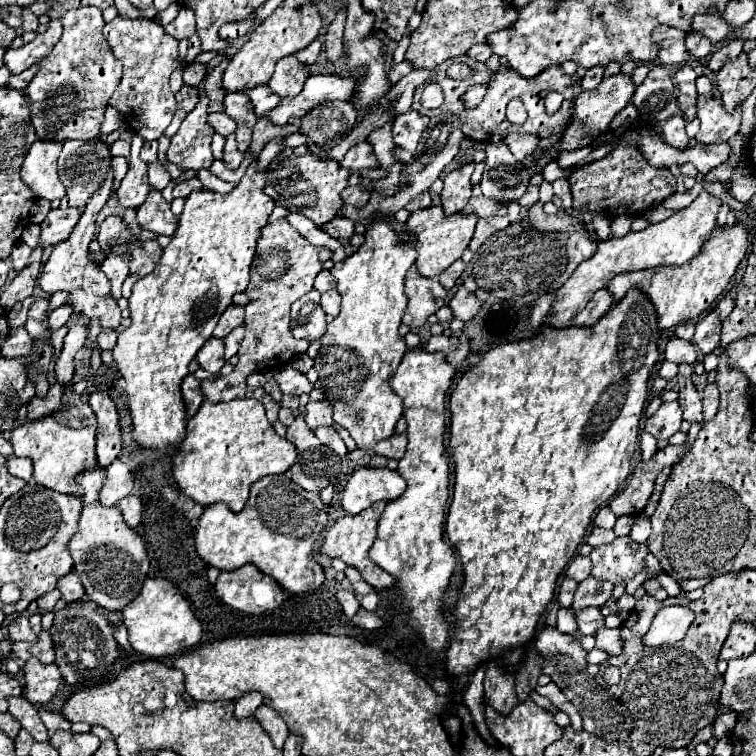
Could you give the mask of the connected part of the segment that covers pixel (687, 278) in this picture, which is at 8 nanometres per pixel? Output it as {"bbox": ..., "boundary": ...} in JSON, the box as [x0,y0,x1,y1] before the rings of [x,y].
{"bbox":[608,224,748,330],"boundary":[[[742,224],[730,228],[716,228],[708,236],[708,242],[702,246],[700,254],[692,258],[692,262],[678,268],[656,268],[656,270],[638,270],[638,272],[620,274],[608,284],[608,292],[612,294],[614,302],[620,302],[630,288],[638,288],[654,304],[658,326],[662,330],[668,330],[688,320],[700,318],[724,292],[746,252],[748,252],[748,232],[744,230]]]}

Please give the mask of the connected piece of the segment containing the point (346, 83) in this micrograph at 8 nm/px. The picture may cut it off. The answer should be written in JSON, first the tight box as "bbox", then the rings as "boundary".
{"bbox":[266,74,358,124],"boundary":[[[318,74],[308,76],[304,90],[296,98],[284,98],[272,114],[266,114],[276,124],[286,124],[292,116],[306,116],[312,108],[326,100],[352,100],[356,94],[358,76],[332,76],[332,74]]]}

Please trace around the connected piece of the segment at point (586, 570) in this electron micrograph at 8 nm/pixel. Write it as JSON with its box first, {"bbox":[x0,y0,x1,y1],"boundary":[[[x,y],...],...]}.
{"bbox":[566,556,592,582],"boundary":[[[576,556],[576,558],[570,562],[570,566],[568,566],[568,570],[566,570],[566,576],[568,576],[568,578],[574,578],[576,582],[582,582],[590,572],[592,572],[592,562],[590,562],[590,558],[588,558],[588,556]]]}

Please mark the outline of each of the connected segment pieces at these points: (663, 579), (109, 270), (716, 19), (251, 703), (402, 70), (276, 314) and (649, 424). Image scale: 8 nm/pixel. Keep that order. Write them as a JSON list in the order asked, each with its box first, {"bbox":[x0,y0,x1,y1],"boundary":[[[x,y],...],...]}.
[{"bbox":[660,574,680,596],"boundary":[[[660,574],[660,584],[662,584],[662,588],[668,592],[668,596],[678,596],[680,594],[680,584],[674,580],[674,578],[670,578],[668,574]]]},{"bbox":[100,256,128,298],"boundary":[[[108,256],[100,268],[104,270],[104,274],[108,274],[110,282],[112,282],[112,296],[120,298],[122,294],[122,282],[128,276],[128,260],[124,260],[122,256]]]},{"bbox":[692,14,732,42],"boundary":[[[698,14],[694,24],[692,24],[692,32],[700,32],[708,38],[712,38],[712,42],[720,42],[724,40],[728,34],[732,34],[732,26],[718,14],[710,16],[710,14]]]},{"bbox":[234,692,264,718],"boundary":[[[248,692],[244,694],[240,700],[236,700],[236,710],[234,710],[234,716],[236,718],[248,718],[248,716],[254,716],[256,708],[264,704],[264,696],[258,694],[258,692]]]},{"bbox":[388,62,412,84],"boundary":[[[400,62],[400,64],[394,64],[392,68],[390,68],[390,74],[388,74],[388,80],[390,80],[390,84],[396,84],[402,76],[406,76],[408,72],[412,70],[412,66],[410,66],[410,62]]]},{"bbox":[202,220,332,424],"boundary":[[[276,220],[264,226],[262,238],[258,240],[256,246],[256,256],[250,266],[250,284],[246,290],[250,304],[246,306],[246,318],[244,318],[246,336],[238,350],[240,360],[230,376],[222,376],[216,382],[202,380],[202,392],[206,400],[212,402],[228,402],[232,398],[256,398],[264,404],[266,416],[274,424],[278,420],[280,404],[270,394],[266,394],[264,388],[250,388],[246,384],[246,378],[252,372],[272,370],[272,362],[274,370],[278,370],[280,366],[286,366],[288,360],[292,360],[294,356],[302,354],[308,348],[304,340],[296,340],[290,332],[290,306],[292,302],[296,302],[314,288],[314,278],[320,272],[320,264],[332,258],[332,250],[312,246],[288,224],[288,220]]]},{"bbox":[646,402,682,440],"boundary":[[[666,402],[660,406],[660,410],[646,420],[646,432],[652,434],[656,440],[670,438],[680,430],[682,424],[682,408],[676,402]]]}]

